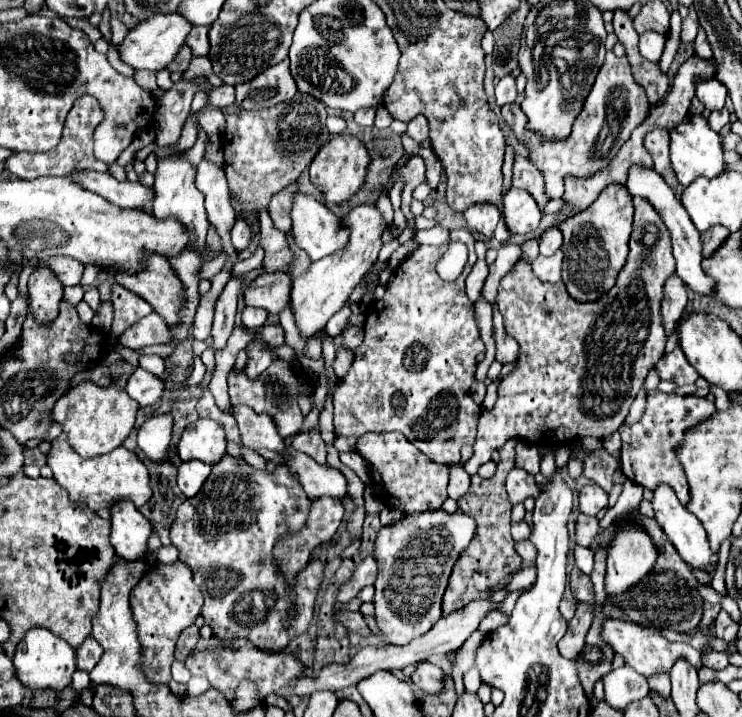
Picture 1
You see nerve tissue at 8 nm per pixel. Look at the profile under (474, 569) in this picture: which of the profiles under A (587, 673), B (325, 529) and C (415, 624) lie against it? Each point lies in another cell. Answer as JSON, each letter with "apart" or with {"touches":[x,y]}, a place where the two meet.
{"A":"apart","B":"apart","C":{"touches":[459,556]}}

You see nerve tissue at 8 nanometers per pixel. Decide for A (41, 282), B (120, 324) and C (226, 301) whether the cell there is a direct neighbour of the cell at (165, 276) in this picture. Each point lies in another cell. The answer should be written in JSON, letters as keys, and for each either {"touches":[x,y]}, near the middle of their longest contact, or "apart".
{"A":"apart","B":{"touches":[137,295]},"C":"apart"}

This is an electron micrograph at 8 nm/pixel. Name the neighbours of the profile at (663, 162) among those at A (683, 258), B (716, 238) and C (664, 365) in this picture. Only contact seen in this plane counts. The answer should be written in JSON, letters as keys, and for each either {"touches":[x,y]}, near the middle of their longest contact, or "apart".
{"A":{"touches":[662,177]},"B":"apart","C":"apart"}

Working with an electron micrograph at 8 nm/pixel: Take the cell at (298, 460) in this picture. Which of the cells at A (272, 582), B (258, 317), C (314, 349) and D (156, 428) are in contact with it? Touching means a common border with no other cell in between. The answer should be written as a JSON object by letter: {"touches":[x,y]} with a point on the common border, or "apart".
{"A":{"touches":[299,480]},"B":"apart","C":"apart","D":"apart"}

